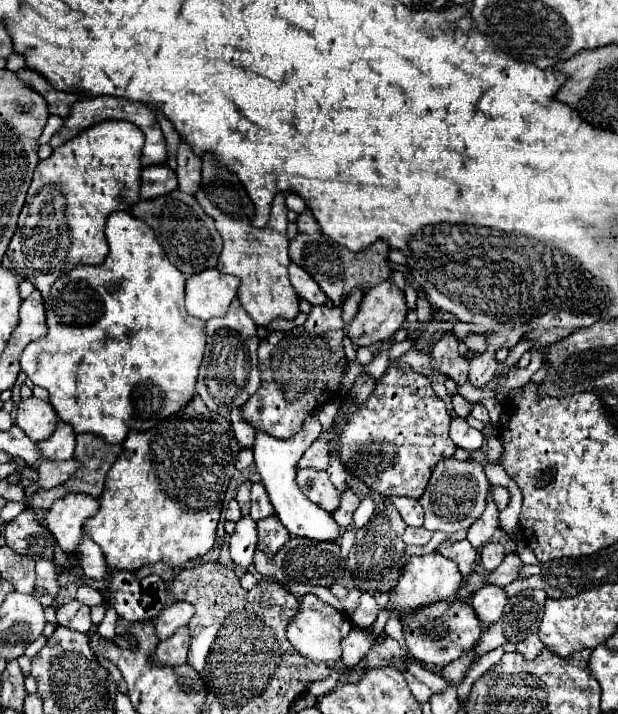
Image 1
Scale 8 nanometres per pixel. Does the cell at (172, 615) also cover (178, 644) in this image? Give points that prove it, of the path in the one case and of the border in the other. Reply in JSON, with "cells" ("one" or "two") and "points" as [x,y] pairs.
{"cells":"two","points":[[160,641],[167,640],[167,638],[170,638],[173,634],[175,634],[175,632],[179,628],[182,628],[183,626],[188,626]]}

